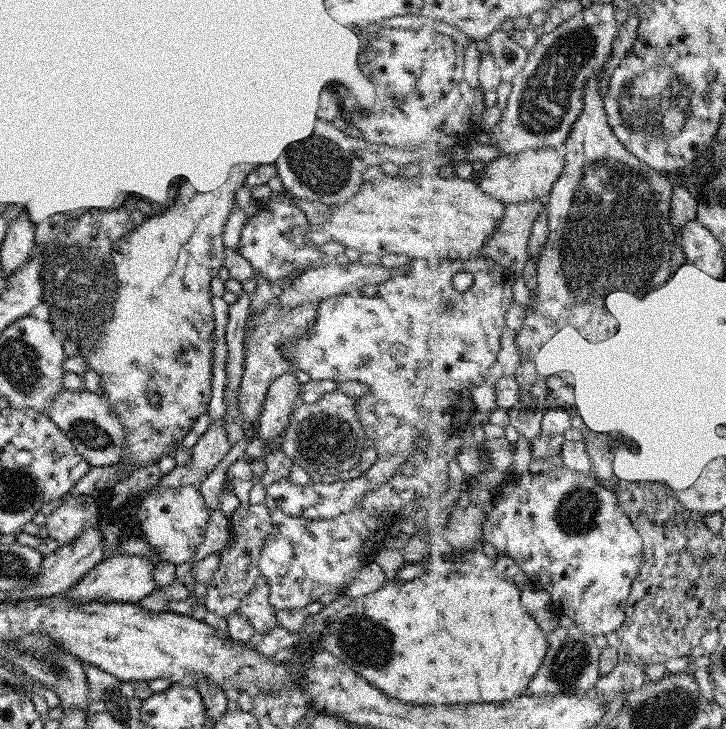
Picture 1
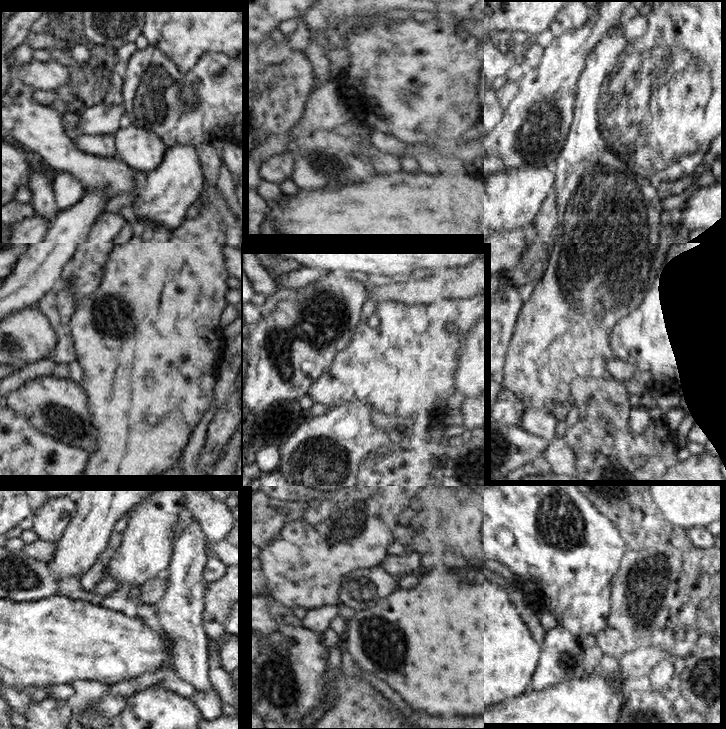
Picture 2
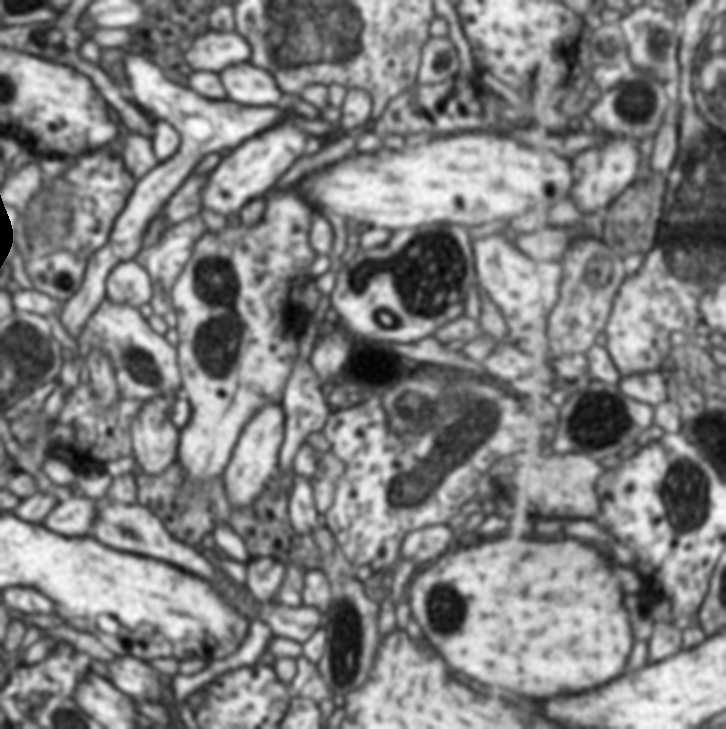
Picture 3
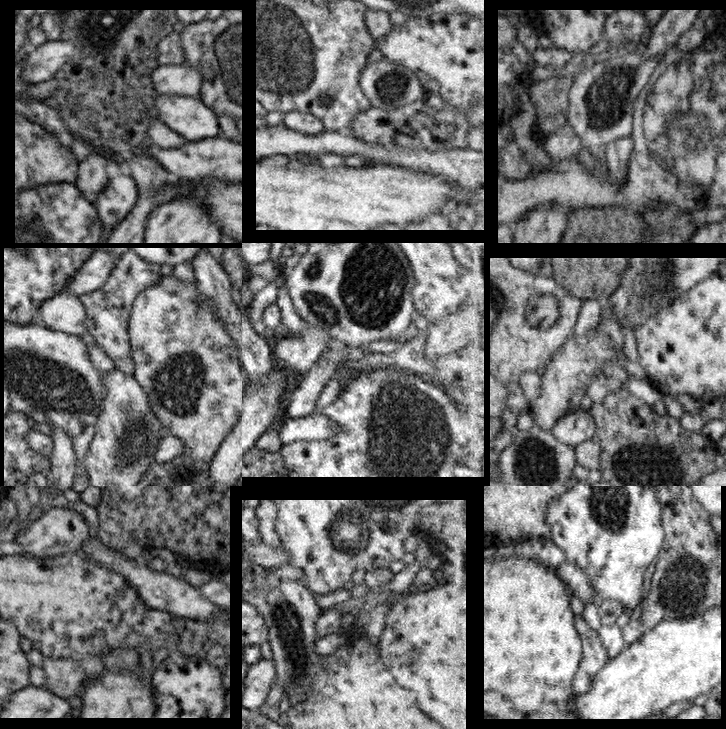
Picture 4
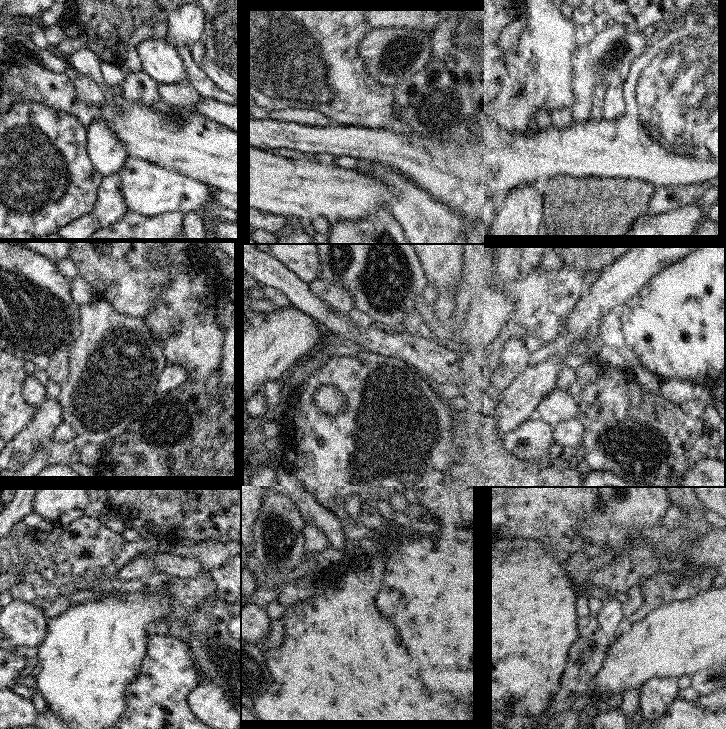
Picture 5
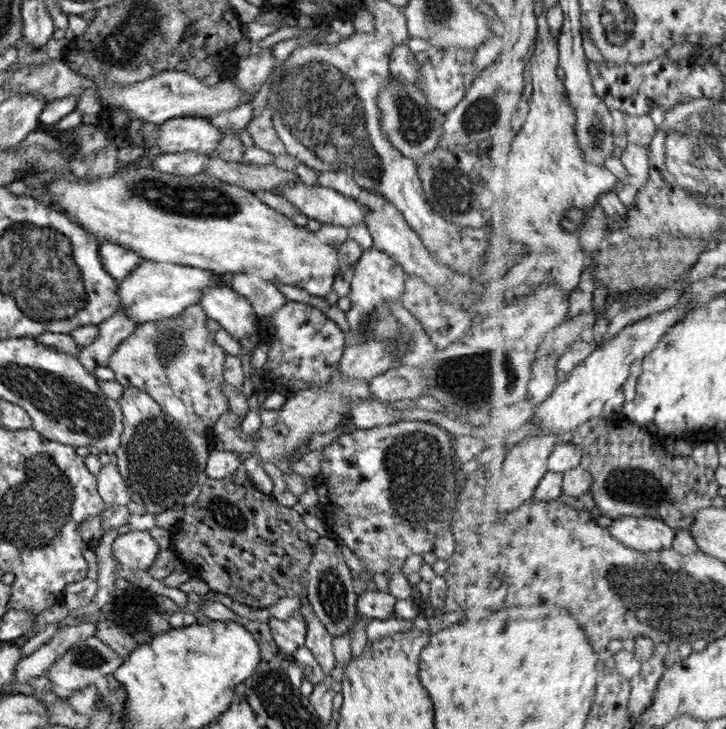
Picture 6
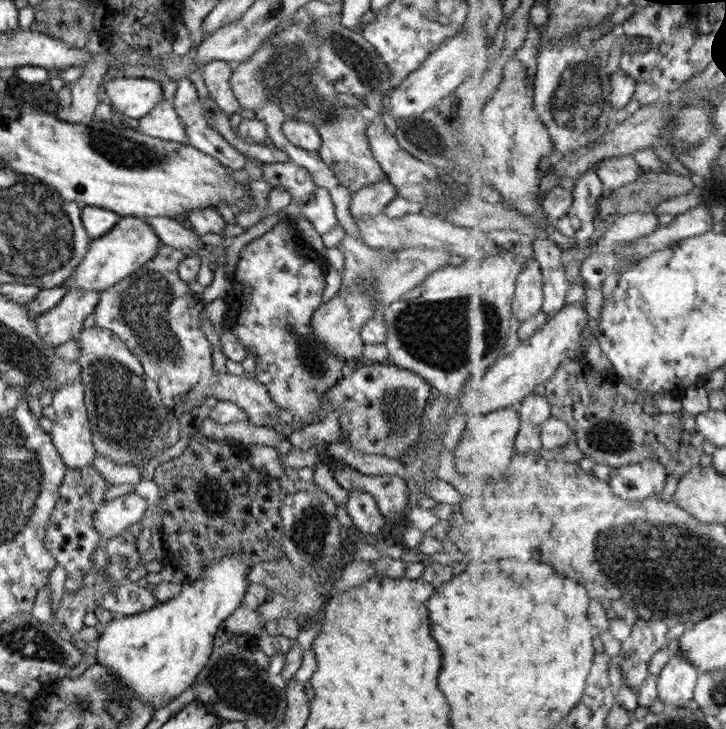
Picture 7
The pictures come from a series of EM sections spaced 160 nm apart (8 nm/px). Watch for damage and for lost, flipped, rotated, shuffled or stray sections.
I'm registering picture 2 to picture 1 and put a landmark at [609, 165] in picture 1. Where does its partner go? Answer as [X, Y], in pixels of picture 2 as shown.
[606, 170]

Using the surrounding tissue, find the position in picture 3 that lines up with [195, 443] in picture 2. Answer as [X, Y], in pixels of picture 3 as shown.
[281, 405]

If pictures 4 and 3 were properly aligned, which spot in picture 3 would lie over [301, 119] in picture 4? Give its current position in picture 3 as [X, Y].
[361, 96]

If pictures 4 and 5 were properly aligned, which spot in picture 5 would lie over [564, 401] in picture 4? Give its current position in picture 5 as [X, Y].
[557, 386]

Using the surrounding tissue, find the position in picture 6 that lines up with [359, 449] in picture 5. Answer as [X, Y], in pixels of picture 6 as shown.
[384, 526]

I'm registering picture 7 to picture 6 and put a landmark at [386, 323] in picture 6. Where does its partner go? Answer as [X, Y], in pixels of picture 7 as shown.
[365, 265]

